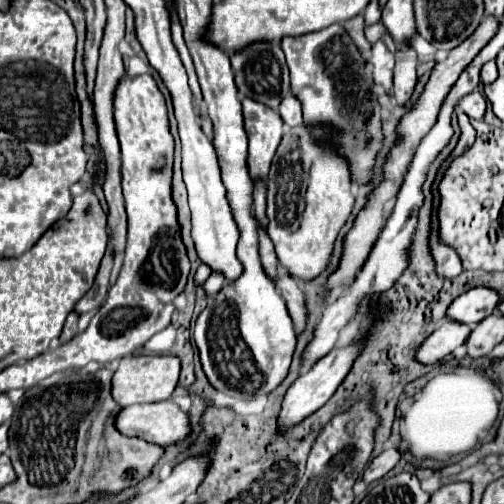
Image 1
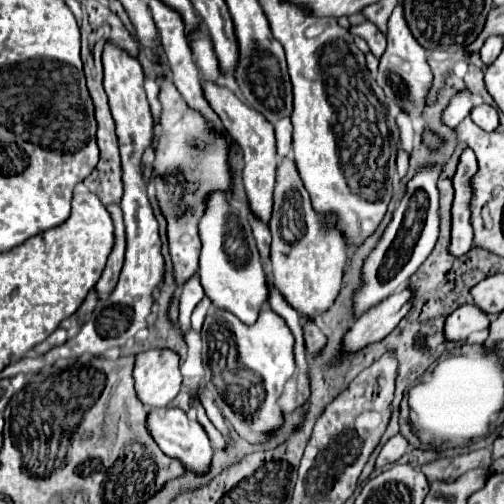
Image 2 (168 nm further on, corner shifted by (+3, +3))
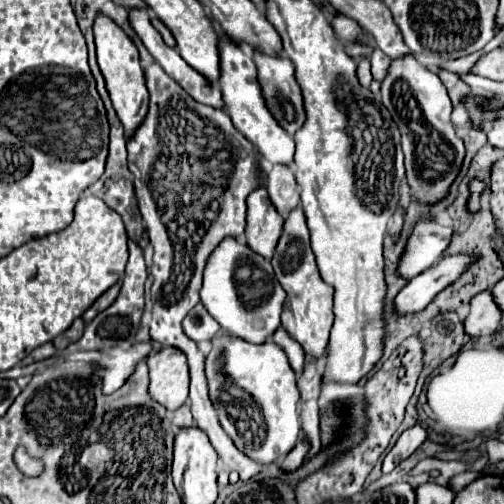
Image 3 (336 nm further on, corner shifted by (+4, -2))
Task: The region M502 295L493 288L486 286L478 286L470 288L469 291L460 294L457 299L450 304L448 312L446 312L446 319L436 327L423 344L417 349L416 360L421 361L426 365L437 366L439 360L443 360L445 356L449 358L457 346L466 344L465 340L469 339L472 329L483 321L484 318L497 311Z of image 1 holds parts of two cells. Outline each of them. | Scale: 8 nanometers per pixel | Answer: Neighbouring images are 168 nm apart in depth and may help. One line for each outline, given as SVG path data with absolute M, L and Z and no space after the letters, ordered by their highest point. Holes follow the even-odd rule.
M486 286L470 288L453 300L446 317L474 329L484 318L497 311L501 298L502 295L493 288Z
M444 319L436 330L432 332L423 344L417 349L416 360L426 365L437 366L439 360L445 356L449 358L457 346L466 344L472 327L453 319Z

